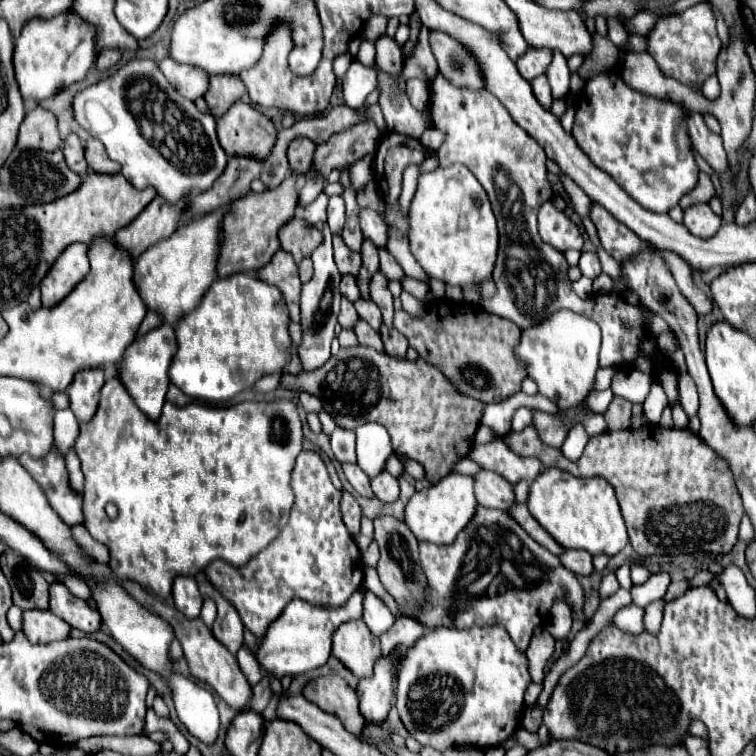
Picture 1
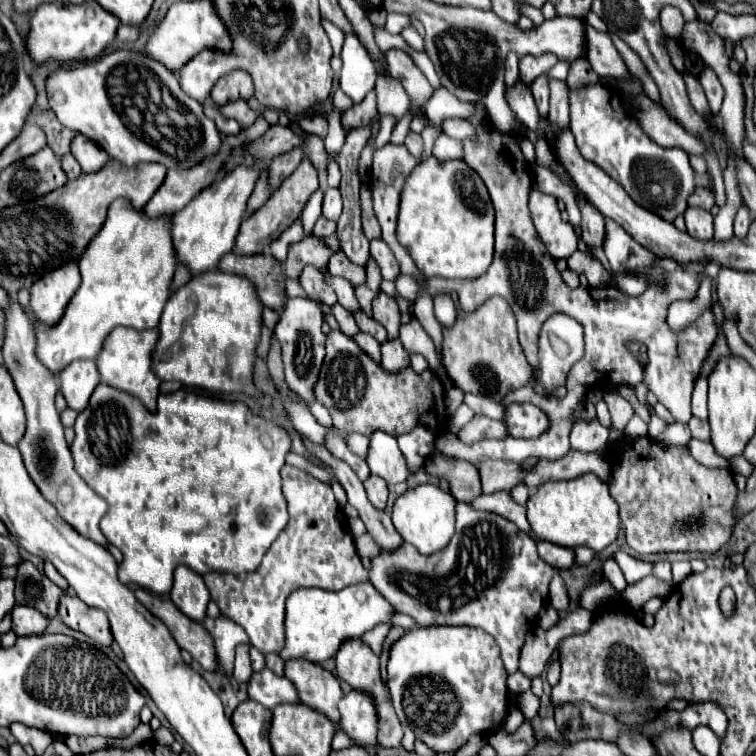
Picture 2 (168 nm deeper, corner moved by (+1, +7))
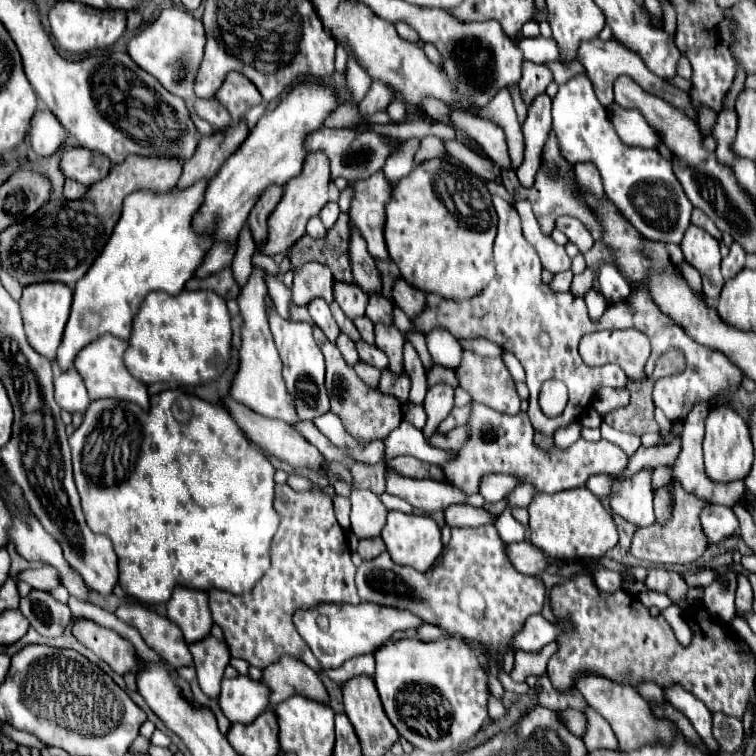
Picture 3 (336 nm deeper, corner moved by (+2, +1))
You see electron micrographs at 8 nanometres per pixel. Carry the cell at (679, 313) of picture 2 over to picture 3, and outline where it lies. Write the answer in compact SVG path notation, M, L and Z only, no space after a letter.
M691 224L685 230L681 248L685 260L701 272L703 292L719 294L723 288L723 276L719 270L721 264L719 242L711 238L711 234L707 234L703 228Z

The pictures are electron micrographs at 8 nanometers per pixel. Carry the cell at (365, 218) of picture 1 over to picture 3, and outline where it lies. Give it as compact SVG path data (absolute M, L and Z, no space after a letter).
M399 276L399 278L393 280L393 300L411 318L411 316L415 316L415 314L419 314L423 310L425 292L417 290L417 288L411 288L411 284L403 282L403 278Z

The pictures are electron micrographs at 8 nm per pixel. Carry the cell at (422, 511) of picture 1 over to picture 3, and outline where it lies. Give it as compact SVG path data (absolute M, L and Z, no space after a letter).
M391 510L387 514L387 524L385 524L383 532L381 532L381 538L385 540L385 546L387 546L391 558L397 564L413 566L419 572L429 570L433 566L433 562L439 558L439 554L443 552L441 528L427 514L405 514L405 512L399 512L399 510Z

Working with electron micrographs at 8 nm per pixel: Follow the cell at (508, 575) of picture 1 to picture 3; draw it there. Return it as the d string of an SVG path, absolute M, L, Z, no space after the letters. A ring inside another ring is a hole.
M493 524L479 528L453 528L451 540L433 570L435 576L431 576L431 572L415 576L415 570L391 562L391 556L383 552L357 568L355 582L361 600L411 610L427 624L439 626L453 636L461 636L469 642L485 646L489 652L489 668L497 678L503 668L505 654L511 652L515 634L523 630L525 620L531 614L541 612L547 600L545 584L541 578L519 574L515 566L511 566L511 560L507 558L507 544L501 540ZM467 588L477 590L485 602L483 612L477 616L467 614L459 606L459 596Z

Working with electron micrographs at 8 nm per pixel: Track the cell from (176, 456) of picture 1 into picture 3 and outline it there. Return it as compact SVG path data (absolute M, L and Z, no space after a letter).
M167 390L151 396L151 408L145 412L133 402L125 400L93 400L85 412L83 424L73 432L69 438L71 452L73 452L73 472L75 472L75 484L79 488L83 512L87 516L87 524L93 532L105 534L111 538L115 554L119 556L119 584L121 588L145 602L145 604L161 604L171 598L171 592L177 584L195 588L195 590L209 590L219 588L227 590L231 594L243 594L259 582L259 578L271 568L271 538L275 536L275 530L279 526L279 514L273 508L273 474L275 468L267 460L261 448L257 448L237 426L237 422L231 418L231 414L215 406L211 402L205 402L193 394L185 394L183 390Z

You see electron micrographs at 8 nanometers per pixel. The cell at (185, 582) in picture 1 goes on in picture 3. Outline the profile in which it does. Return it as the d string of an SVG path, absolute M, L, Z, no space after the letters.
M177 586L171 600L167 602L167 616L179 624L185 640L197 642L205 638L213 626L207 592Z

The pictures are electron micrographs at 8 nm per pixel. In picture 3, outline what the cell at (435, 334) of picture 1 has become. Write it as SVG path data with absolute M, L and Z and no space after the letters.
M463 350L463 358L461 358L461 364L455 368L455 374L457 374L459 386L471 394L471 400L483 406L489 406L497 412L503 412L503 414L519 412L519 394L515 390L515 382L509 374L509 368L505 366L501 356L489 358L489 356L479 356L471 350Z

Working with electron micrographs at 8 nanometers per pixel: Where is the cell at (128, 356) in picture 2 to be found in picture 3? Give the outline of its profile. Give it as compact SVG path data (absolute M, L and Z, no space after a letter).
M105 334L101 338L97 338L95 342L91 342L89 346L85 346L77 358L75 358L75 370L83 376L83 382L89 390L89 398L97 400L97 398L119 398L119 400L131 400L135 404L139 404L143 410L149 408L149 394L147 394L147 386L139 380L135 380L129 370L123 366L123 354L127 352L127 340L119 340L113 338L111 334Z

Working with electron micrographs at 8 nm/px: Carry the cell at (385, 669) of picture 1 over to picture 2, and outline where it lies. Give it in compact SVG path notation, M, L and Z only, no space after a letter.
M348 692L340 704L338 728L346 732L356 746L376 744L376 706L362 692Z

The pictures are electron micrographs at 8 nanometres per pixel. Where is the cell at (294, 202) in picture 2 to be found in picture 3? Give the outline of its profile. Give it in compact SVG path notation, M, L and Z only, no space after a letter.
M309 154L307 162L303 164L303 170L299 176L291 178L285 184L285 192L281 202L277 204L275 212L271 212L267 224L269 224L269 234L267 240L263 242L263 246L259 246L261 254L267 256L275 256L281 252L287 252L303 234L305 234L305 224L311 216L317 216L319 210L329 202L327 196L327 184L329 184L329 162L325 154Z

